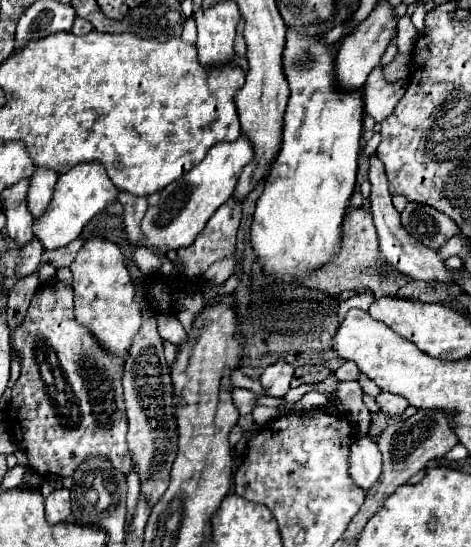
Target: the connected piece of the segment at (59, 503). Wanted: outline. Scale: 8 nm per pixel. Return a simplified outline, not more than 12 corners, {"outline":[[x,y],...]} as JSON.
{"outline":[[60,488],[46,498],[46,520],[66,522],[70,490]]}

